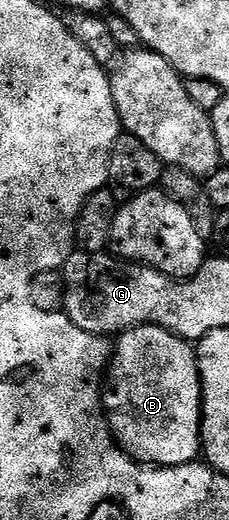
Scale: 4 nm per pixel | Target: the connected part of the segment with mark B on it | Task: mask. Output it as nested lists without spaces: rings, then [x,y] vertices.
[[[143,324],[119,333],[108,361],[108,371],[104,373],[102,399],[112,437],[133,460],[158,468],[173,468],[191,464],[201,455],[200,371],[195,347],[181,336],[153,324]]]

